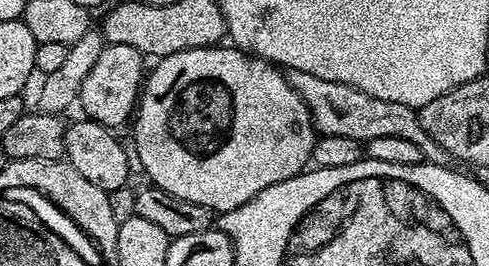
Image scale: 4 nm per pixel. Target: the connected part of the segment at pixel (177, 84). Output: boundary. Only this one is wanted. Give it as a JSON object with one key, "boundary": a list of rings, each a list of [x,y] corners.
{"boundary":[[[232,45],[187,49],[156,60],[143,80],[143,86],[135,108],[135,122],[132,127],[133,139],[137,142],[135,159],[136,162],[137,159],[141,162],[142,169],[149,174],[148,182],[183,201],[191,201],[208,207],[214,213],[234,211],[236,207],[242,207],[244,203],[251,201],[251,197],[255,197],[263,189],[301,174],[310,166],[313,158],[315,128],[313,118],[309,115],[305,102],[295,93],[295,89],[291,89],[291,85],[285,80],[284,74],[268,59],[238,51]]]}

